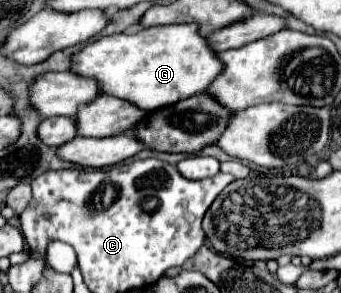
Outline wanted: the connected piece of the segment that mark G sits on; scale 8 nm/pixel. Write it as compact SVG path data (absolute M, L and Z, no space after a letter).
M196 23L146 27L134 33L118 33L88 43L72 57L72 71L100 81L104 93L136 103L144 111L156 111L208 89L224 71L224 63L200 35Z

